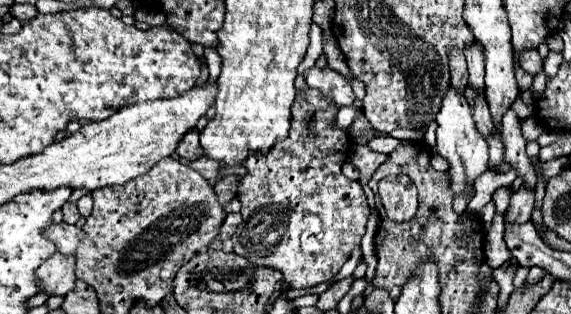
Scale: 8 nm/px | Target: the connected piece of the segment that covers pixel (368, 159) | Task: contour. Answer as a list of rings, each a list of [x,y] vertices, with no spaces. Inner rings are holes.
[[[354,145],[354,149],[348,155],[348,163],[352,163],[354,167],[360,169],[360,183],[366,183],[368,175],[374,173],[374,169],[378,169],[378,165],[382,165],[386,159],[388,159],[388,155],[376,153],[376,151],[368,149],[366,145]]]

